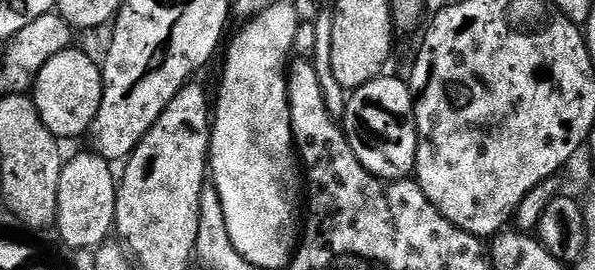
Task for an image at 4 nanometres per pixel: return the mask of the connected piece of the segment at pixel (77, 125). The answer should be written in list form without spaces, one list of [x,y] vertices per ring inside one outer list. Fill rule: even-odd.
[[[68,48],[41,68],[33,87],[35,107],[49,132],[60,140],[79,138],[90,131],[103,99],[103,71],[98,61],[76,48]]]

